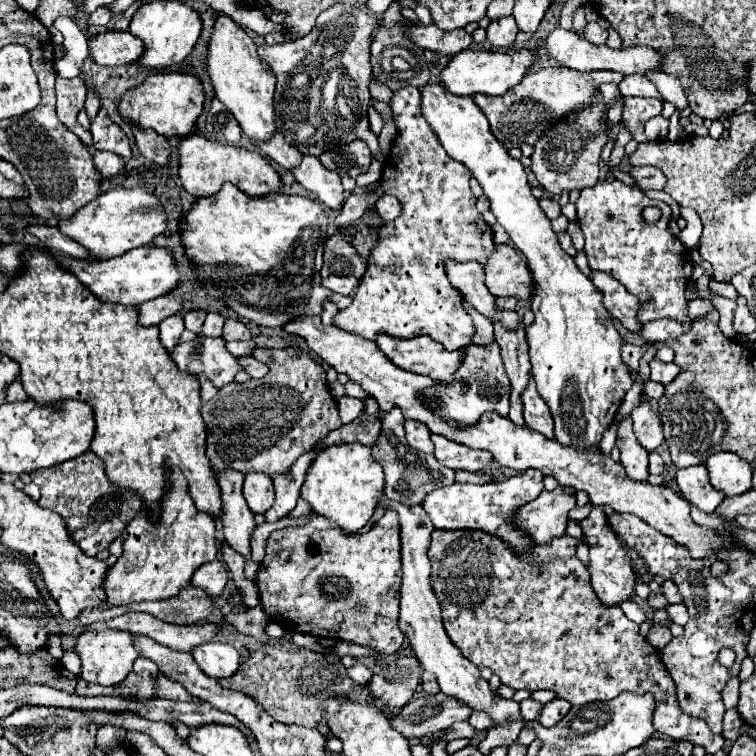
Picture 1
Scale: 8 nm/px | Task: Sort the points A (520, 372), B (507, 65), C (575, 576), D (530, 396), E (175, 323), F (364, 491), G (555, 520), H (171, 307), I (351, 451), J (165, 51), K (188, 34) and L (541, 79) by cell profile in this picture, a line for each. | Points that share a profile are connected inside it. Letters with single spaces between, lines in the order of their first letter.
A
B
C
D
E
F I
G
H
J K
L

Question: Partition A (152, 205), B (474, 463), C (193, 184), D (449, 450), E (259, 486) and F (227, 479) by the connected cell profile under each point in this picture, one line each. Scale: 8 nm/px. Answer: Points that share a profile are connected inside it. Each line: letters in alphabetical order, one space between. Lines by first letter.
A
B D
C
E
F

